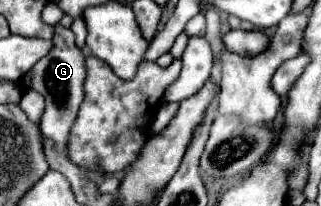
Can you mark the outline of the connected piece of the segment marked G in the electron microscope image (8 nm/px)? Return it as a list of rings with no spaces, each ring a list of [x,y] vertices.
[[[59,23],[55,25],[55,38],[53,38],[53,48],[51,52],[39,60],[33,68],[33,90],[37,90],[43,98],[45,98],[45,110],[41,116],[41,132],[43,136],[47,136],[49,140],[55,142],[55,150],[67,156],[67,140],[71,134],[71,128],[77,120],[77,112],[79,112],[79,104],[83,102],[85,96],[85,76],[87,76],[87,68],[85,68],[85,54],[83,50],[75,44],[73,34],[63,28]]]

